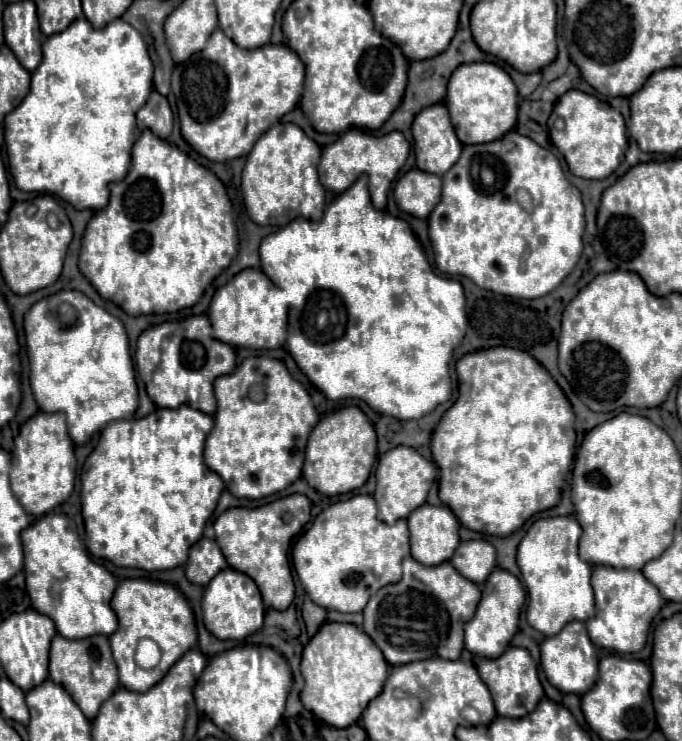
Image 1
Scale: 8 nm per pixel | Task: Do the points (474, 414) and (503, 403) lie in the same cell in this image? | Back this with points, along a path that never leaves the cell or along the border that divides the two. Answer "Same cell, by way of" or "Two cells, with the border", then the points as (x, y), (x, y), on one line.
Same cell, by way of (487, 398)

